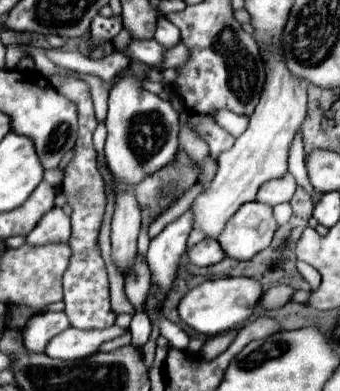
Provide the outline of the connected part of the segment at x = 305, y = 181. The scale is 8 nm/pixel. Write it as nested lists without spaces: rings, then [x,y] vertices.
[[[297,134],[290,146],[288,171],[295,177],[298,185],[302,186],[309,194],[313,194],[314,188],[308,178],[304,156],[302,135]]]

